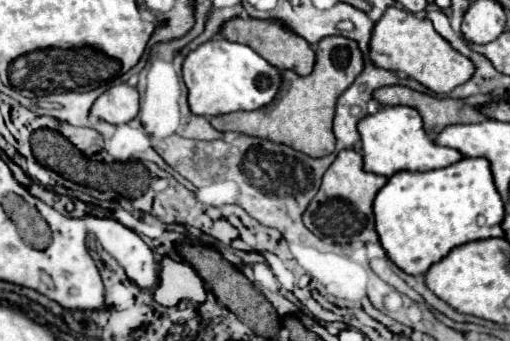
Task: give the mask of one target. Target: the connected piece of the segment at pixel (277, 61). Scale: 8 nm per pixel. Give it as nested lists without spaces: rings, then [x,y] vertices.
[[[236,17],[230,19],[224,29],[222,35],[228,41],[236,41],[236,43],[244,43],[248,47],[252,47],[258,55],[262,55],[268,63],[272,63],[278,69],[292,69],[298,75],[310,75],[312,67],[316,63],[316,53],[312,49],[312,45],[302,39],[300,35],[296,35],[294,31],[290,31],[284,23],[276,21],[276,19],[252,19],[252,17]]]

